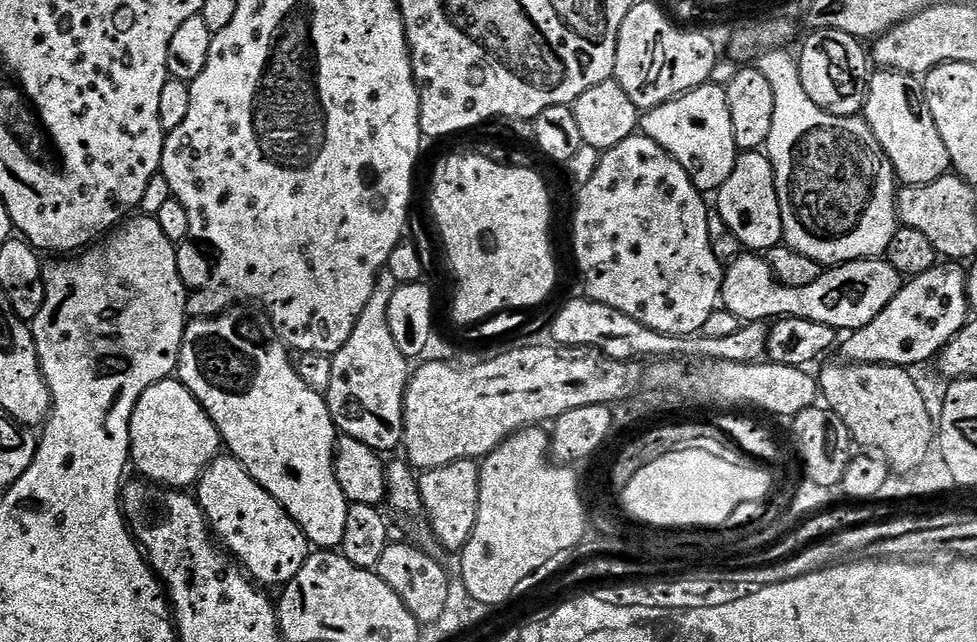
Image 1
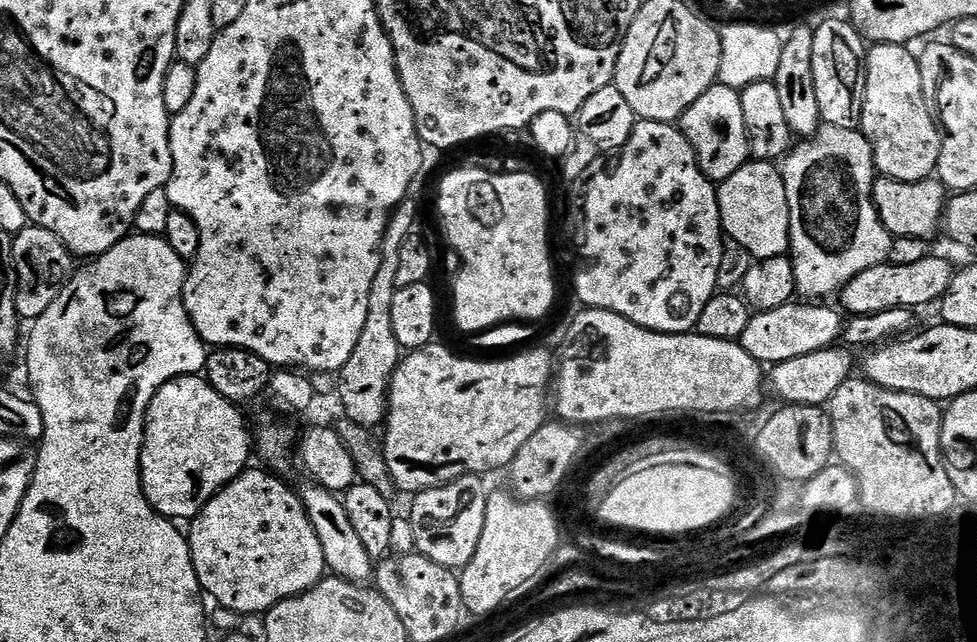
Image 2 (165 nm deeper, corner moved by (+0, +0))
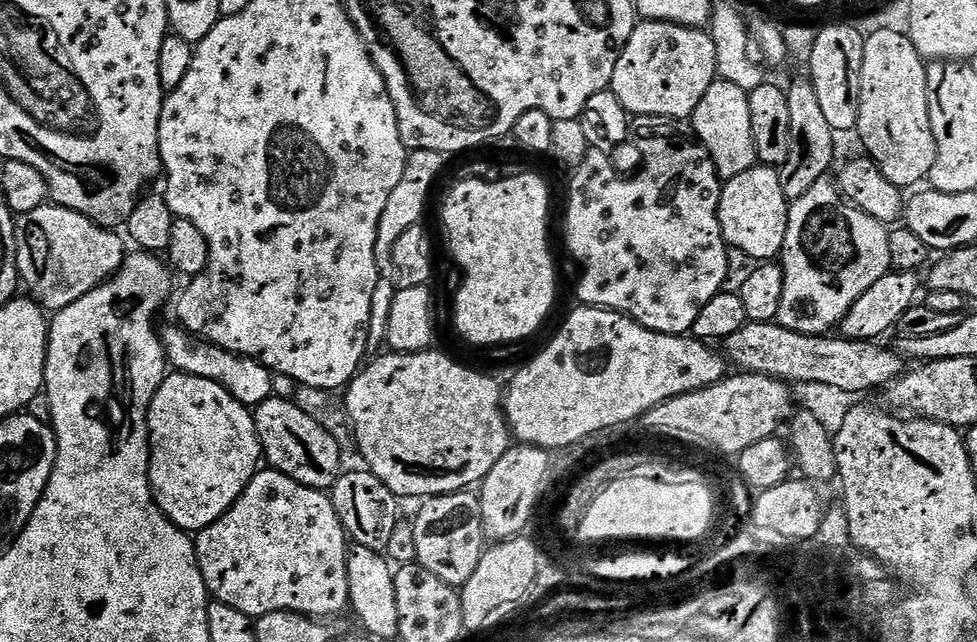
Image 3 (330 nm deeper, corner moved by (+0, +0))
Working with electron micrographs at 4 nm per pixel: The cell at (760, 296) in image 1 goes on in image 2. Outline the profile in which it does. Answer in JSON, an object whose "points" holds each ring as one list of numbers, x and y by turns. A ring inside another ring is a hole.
{"points":[[936,254,922,258,922,262,914,262,910,266,898,266,887,262,874,266,862,274,858,274,838,293,838,300,844,303,843,311,852,316,862,314,878,314,882,310,910,308,919,310,923,304,935,305,952,281,953,265,939,260]]}

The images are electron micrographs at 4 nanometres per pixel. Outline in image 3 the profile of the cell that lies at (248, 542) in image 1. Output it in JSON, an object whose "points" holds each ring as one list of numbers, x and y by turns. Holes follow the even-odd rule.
{"points":[[275,470,264,471,257,471,256,477,248,483,244,493,236,499,234,506,230,506,230,510,226,514,222,514,222,518,218,518,218,522,195,533,196,561,202,570,202,578,208,587,208,595,215,603,234,606,234,610,242,610,242,614,253,618,259,618,271,612,301,612,304,616,313,618,332,618,328,616,336,616,343,608,349,607,346,562,348,561,350,537,345,532,331,499,321,489,302,486,298,482,294,482,294,478]]}

